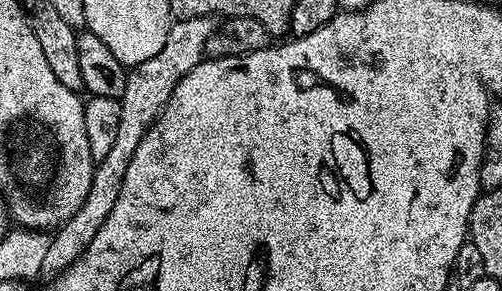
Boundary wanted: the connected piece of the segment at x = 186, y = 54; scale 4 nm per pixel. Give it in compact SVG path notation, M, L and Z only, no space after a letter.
M183 17L175 20L170 26L164 47L160 47L160 52L152 55L152 59L144 59L144 63L133 66L127 72L124 95L120 99L120 127L116 140L112 142L108 155L104 155L104 159L95 164L92 187L88 191L88 199L84 199L84 207L80 207L80 211L76 211L72 219L59 225L51 236L42 264L43 274L57 275L64 272L85 251L88 243L96 239L96 231L104 227L104 219L108 219L108 215L112 215L112 207L116 207L120 187L124 187L124 171L128 171L128 163L136 155L140 141L161 117L176 83L180 83L180 79L188 75L192 67L203 61L208 35L212 35L215 28L214 17Z

